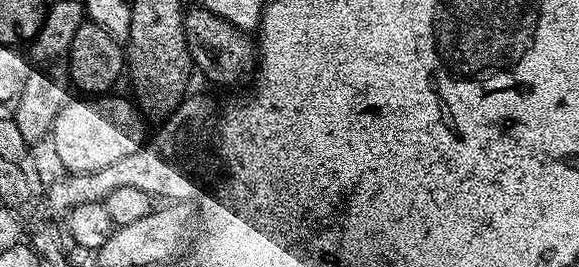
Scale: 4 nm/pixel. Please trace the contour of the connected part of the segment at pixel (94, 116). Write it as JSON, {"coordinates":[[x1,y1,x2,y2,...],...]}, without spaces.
{"coordinates":[[101,95,96,99,81,99,85,101,66,100,53,121,51,142,57,157,61,160,62,170,69,173,94,173,100,169,111,167,111,163,119,163,119,159,127,159,127,155,137,152,146,140,145,125,141,122,142,114,132,101,124,101,114,95]]}

